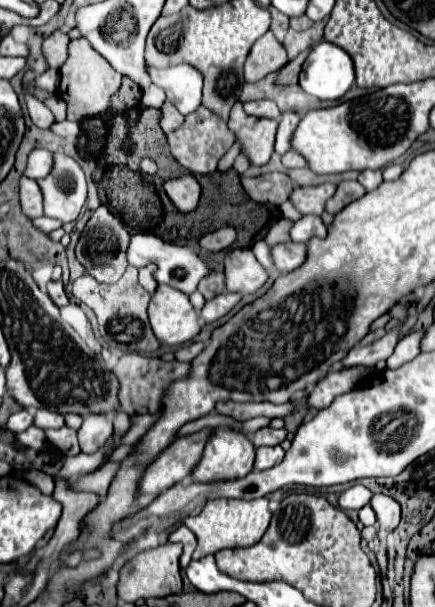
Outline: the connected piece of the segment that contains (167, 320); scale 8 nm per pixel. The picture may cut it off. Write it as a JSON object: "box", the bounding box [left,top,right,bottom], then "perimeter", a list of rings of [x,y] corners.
{"box":[148,285,198,345],"perimeter":[[[158,285],[148,305],[150,325],[158,341],[166,345],[182,345],[198,335],[198,313],[178,289],[170,285]]]}

